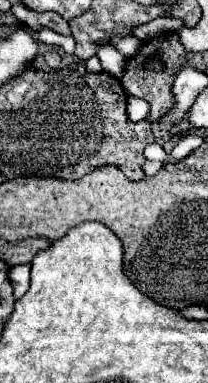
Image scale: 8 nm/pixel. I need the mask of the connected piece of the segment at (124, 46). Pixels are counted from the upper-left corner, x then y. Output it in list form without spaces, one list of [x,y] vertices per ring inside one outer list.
[[[112,36],[110,38],[110,44],[120,52],[124,54],[126,58],[130,58],[134,54],[134,50],[138,50],[138,44],[142,44],[138,38],[134,36]]]

